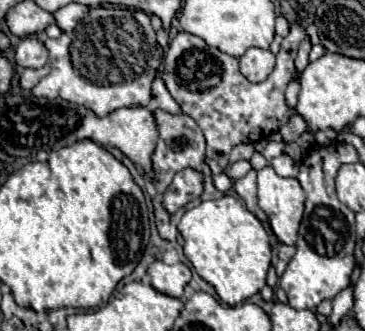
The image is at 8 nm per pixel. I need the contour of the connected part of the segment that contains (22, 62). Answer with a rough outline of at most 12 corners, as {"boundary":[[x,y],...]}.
{"boundary":[[24,38],[16,48],[20,68],[42,68],[48,62],[46,46]]}

